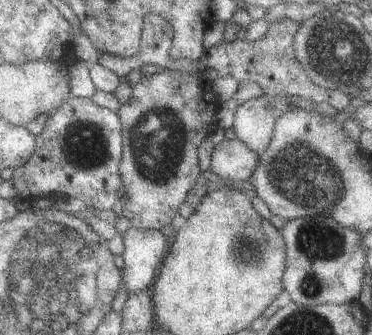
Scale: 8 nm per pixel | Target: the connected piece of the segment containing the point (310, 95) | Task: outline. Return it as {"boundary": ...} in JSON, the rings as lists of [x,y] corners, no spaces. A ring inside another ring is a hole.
{"boundary":[[[284,18],[269,26],[269,30],[257,40],[219,42],[205,50],[200,61],[206,68],[216,70],[221,77],[233,76],[239,83],[254,82],[269,97],[295,95],[309,102],[327,102],[329,90],[315,86],[295,60],[292,43],[298,24]]]}

